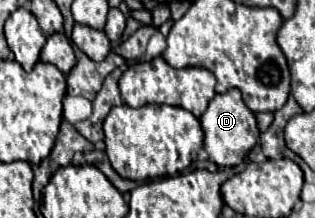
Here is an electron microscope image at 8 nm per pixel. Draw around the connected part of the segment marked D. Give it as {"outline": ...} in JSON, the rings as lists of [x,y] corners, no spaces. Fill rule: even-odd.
{"outline":[[[230,89],[224,95],[216,95],[210,101],[204,115],[200,117],[200,123],[204,129],[204,149],[208,151],[210,161],[214,161],[220,167],[240,165],[260,137],[256,115],[246,107],[238,89]]]}

